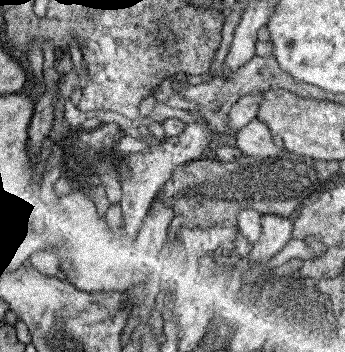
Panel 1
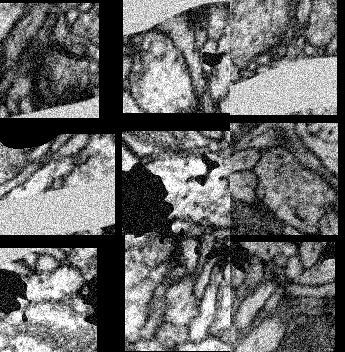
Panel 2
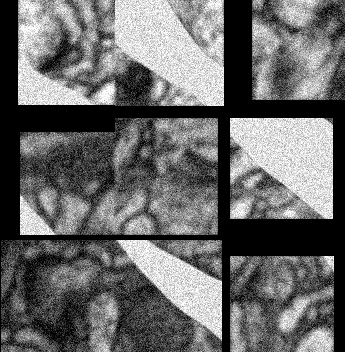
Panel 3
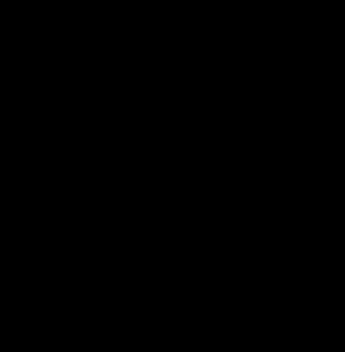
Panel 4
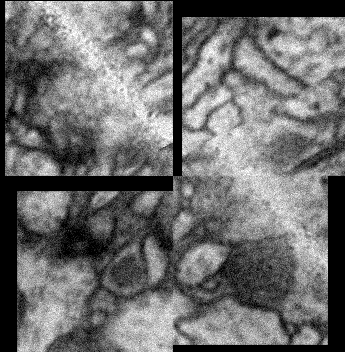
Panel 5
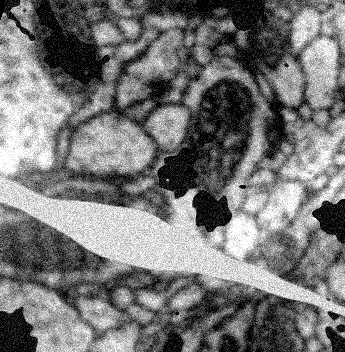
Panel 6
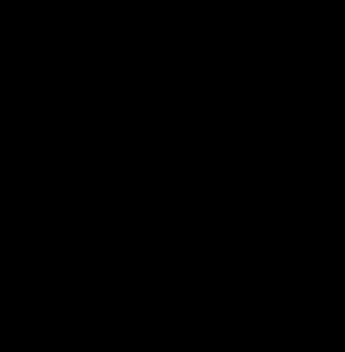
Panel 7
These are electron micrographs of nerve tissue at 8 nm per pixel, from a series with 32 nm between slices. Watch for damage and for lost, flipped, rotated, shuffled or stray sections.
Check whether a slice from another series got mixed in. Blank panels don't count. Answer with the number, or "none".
6

